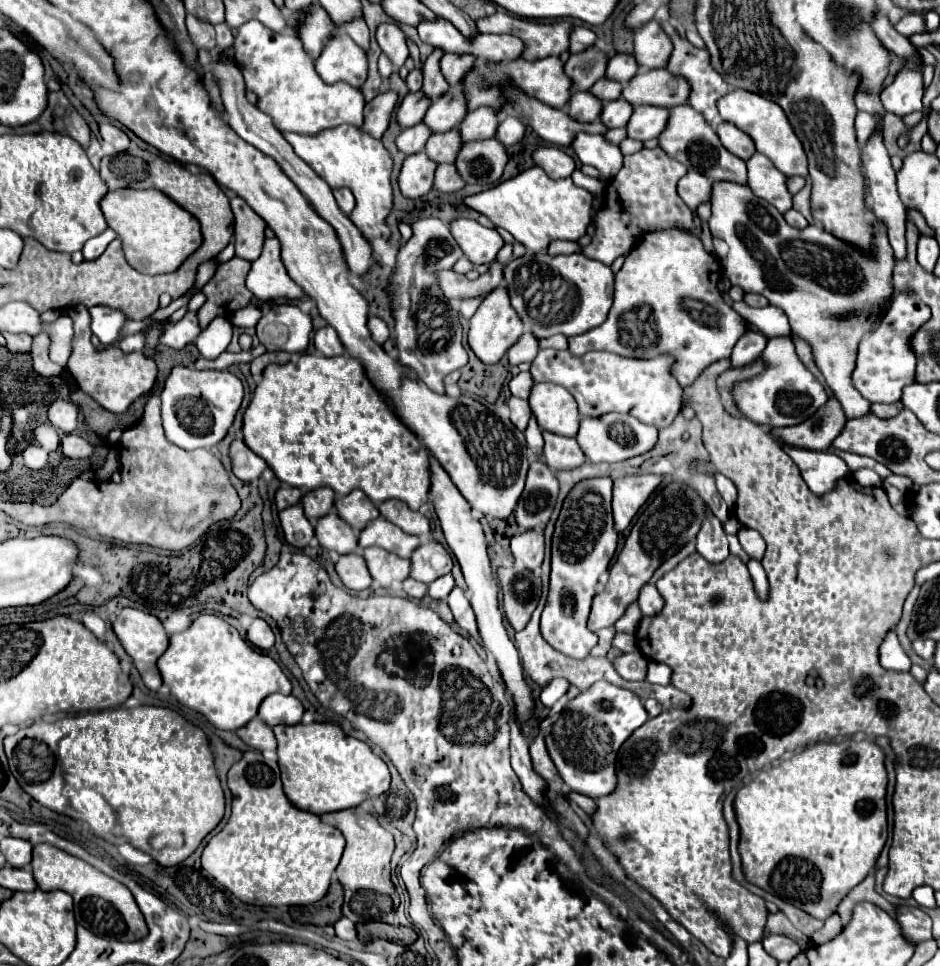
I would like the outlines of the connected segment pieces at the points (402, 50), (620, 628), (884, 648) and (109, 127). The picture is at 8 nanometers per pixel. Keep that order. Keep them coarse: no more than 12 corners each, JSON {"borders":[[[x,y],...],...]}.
{"borders":[[[382,23],[378,45],[400,69],[410,53],[398,25]],[[636,603],[616,621],[618,633],[636,633],[640,609]],[[894,631],[880,643],[880,665],[888,671],[910,671]],[[112,123],[100,125],[100,135],[116,151],[130,147],[128,135]]]}

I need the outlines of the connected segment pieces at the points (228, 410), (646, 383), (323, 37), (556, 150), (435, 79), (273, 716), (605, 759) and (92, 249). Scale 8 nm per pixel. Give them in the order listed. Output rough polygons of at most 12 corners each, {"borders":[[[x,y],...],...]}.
{"borders":[[[174,367],[162,421],[180,449],[224,439],[242,403],[230,371]],[[540,349],[534,383],[566,387],[582,417],[668,427],[672,357]],[[318,3],[294,27],[316,61],[338,27]],[[538,147],[534,165],[552,179],[570,177],[574,161],[560,147]],[[434,53],[424,63],[422,93],[428,99],[442,97],[448,91],[446,79],[440,75],[440,55]],[[294,695],[266,697],[258,717],[270,727],[296,725],[304,715]],[[598,681],[540,729],[560,779],[610,793],[618,747],[646,721],[636,693]],[[112,229],[86,241],[84,259],[96,259],[108,247],[116,233]]]}

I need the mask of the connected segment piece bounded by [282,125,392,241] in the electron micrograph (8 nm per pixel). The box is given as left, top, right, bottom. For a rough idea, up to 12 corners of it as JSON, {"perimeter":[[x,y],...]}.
{"perimeter":[[338,125],[284,131],[332,189],[352,189],[350,219],[370,241],[392,209],[382,141]]}

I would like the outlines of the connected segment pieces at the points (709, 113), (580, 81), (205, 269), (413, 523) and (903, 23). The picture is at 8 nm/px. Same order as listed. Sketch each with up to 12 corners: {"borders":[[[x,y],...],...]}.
{"borders":[[[660,21],[674,49],[666,69],[690,85],[688,105],[708,125],[728,83],[706,49],[694,47]],[[598,47],[570,55],[564,73],[572,91],[588,91],[604,77]],[[214,259],[202,263],[196,275],[196,289],[200,289],[216,271]],[[384,501],[380,513],[408,535],[424,535],[430,523],[404,501]],[[904,15],[896,25],[902,35],[924,33],[922,15]]]}

